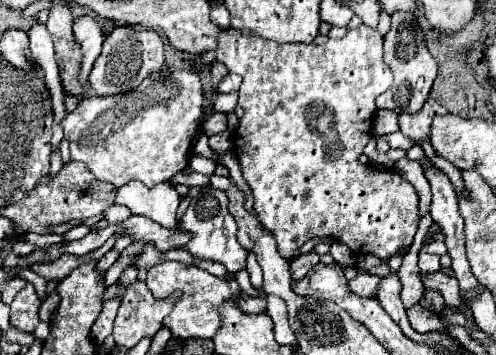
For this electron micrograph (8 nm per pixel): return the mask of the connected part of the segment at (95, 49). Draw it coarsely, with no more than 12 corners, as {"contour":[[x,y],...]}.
{"contour":[[81,16],[73,26],[83,50],[79,82],[87,82],[105,40],[93,16]]}

